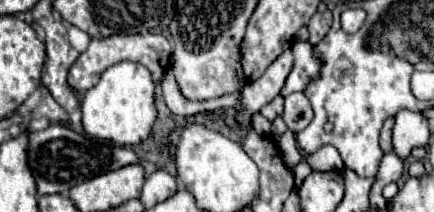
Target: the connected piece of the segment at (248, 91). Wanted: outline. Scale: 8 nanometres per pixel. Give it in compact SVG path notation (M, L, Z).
M286 50L284 54L280 54L280 58L272 62L272 66L268 66L268 70L264 70L264 74L256 82L248 82L242 88L242 100L236 114L236 122L240 128L252 128L252 116L280 94L292 70L292 62L292 50Z

